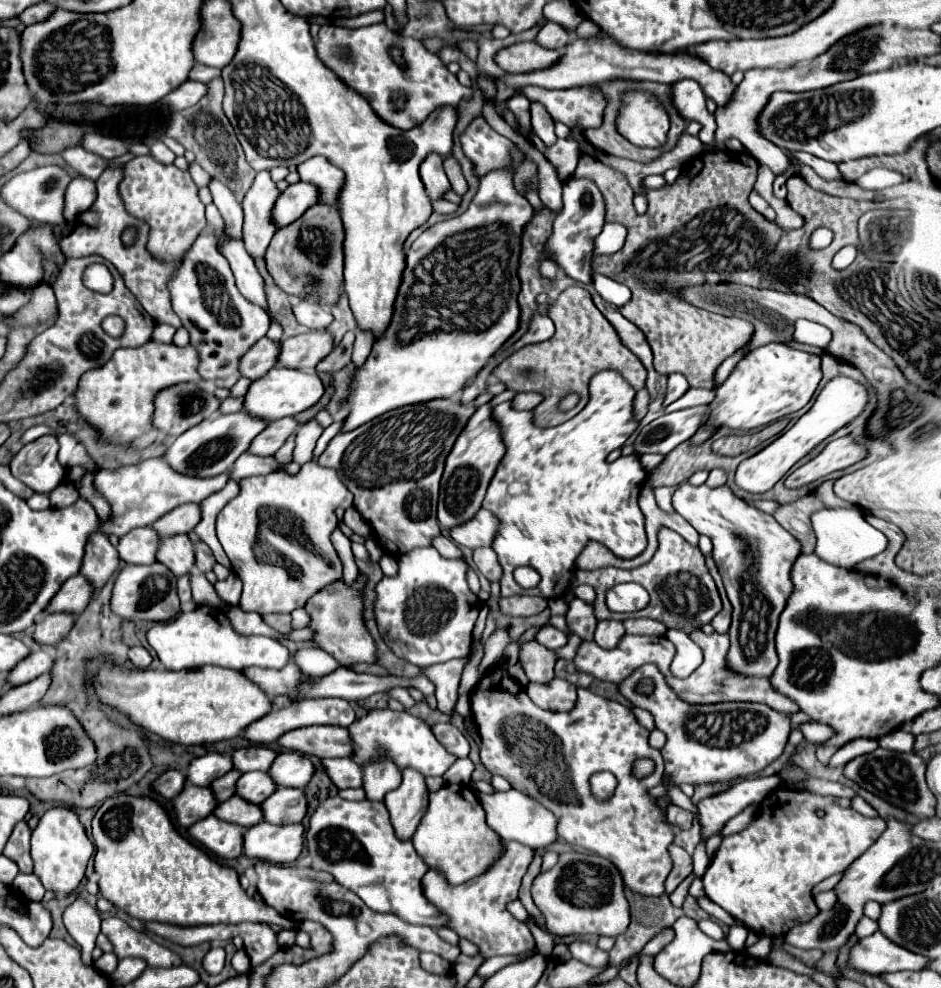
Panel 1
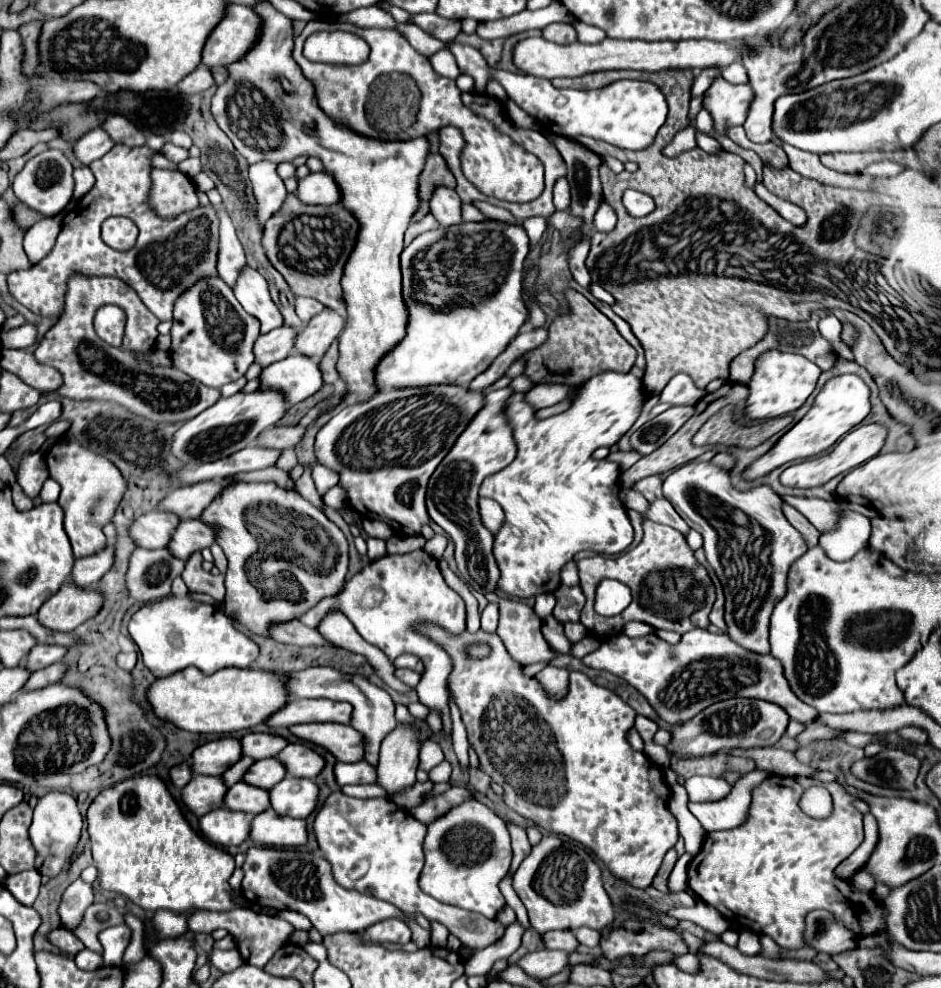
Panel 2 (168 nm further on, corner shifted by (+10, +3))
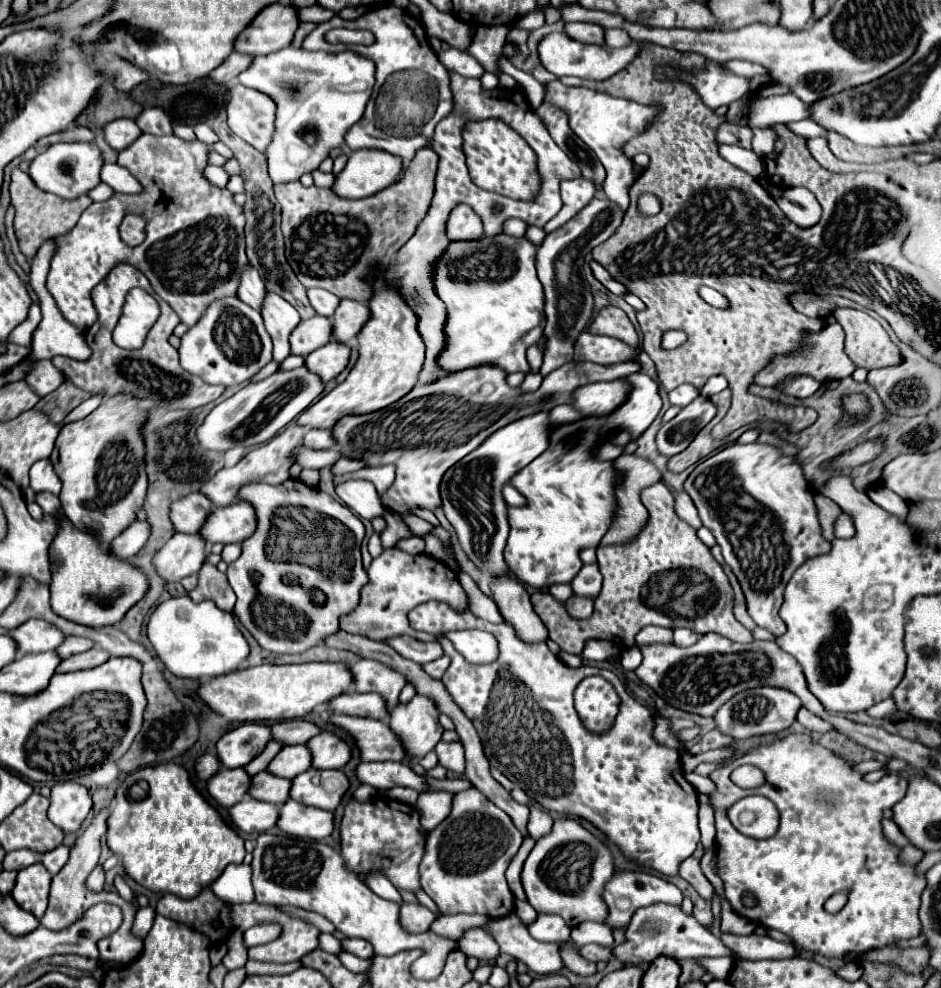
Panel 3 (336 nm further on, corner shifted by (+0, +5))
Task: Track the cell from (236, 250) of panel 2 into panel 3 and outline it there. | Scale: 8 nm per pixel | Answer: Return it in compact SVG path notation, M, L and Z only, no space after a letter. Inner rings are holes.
M249 265L247 271L245 271L243 277L241 277L237 297L239 297L243 303L247 303L249 307L261 311L263 301L265 301L265 295L267 295L267 291L265 291L265 285L263 285L261 277L259 277L257 271Z

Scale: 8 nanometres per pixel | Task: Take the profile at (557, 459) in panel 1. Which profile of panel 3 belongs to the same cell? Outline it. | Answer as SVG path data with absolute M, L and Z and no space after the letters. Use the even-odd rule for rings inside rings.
M639 371L625 379L631 383L631 391L617 411L609 417L585 417L553 429L551 447L511 479L511 483L527 497L527 505L508 509L510 531L503 555L509 571L535 589L571 583L583 565L577 561L579 551L597 547L611 525L617 473L611 462L595 459L593 451L599 439L619 429L629 431L633 439L637 439L661 411L657 383L651 377Z

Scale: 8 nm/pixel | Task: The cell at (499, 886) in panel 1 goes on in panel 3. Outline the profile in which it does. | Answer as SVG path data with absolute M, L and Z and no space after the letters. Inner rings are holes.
M477 789L453 795L453 807L445 821L425 839L421 867L421 887L435 901L441 915L479 913L501 919L515 911L515 899L509 891L505 871L519 851L523 835L513 821L495 803L489 803ZM449 869L483 869L479 873L453 873Z

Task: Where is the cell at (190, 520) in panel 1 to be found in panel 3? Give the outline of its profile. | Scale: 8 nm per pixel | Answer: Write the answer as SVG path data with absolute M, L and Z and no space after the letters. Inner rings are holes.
M287 425L285 431L281 431L277 437L273 437L269 443L249 451L237 465L233 467L223 467L221 471L217 471L213 475L213 479L209 479L201 493L205 493L215 505L223 507L223 505L231 505L233 501L237 501L237 491L243 487L243 485L249 485L253 481L261 481L261 483L271 483L271 485L279 485L283 481L289 479L289 469L291 465L295 463L295 455L293 451L297 447L303 445L303 435L305 435L305 427L299 427L299 425Z

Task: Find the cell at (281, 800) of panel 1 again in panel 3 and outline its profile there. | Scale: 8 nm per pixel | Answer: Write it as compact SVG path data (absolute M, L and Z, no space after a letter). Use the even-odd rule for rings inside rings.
M307 769L293 779L291 797L299 803L335 811L349 789L349 779L341 769Z

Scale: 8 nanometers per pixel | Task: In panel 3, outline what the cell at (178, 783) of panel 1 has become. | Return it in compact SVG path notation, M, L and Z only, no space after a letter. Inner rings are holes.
M203 755L203 757L199 757L199 761L195 763L195 771L197 771L197 777L199 779L211 779L217 771L219 771L219 767L221 767L221 763L219 763L219 759L217 759L217 755Z

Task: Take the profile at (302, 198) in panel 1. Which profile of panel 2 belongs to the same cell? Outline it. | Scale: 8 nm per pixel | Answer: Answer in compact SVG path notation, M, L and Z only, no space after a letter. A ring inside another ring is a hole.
M311 173L305 179L299 179L295 197L305 205L333 205L339 201L339 189L327 173Z

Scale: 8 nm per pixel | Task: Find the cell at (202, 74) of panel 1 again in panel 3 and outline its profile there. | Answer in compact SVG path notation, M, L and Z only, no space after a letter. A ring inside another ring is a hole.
M287 47L277 53L257 57L253 61L253 67L243 71L239 75L239 83L245 87L257 89L265 95L269 95L275 105L275 133L273 141L267 147L267 159L269 159L269 175L273 183L287 183L287 181L297 181L303 173L315 171L325 157L329 157L329 151L335 147L341 147L345 141L345 131L357 123L367 107L367 101L373 93L373 83L375 83L375 67L371 59L365 59L363 55L357 55L353 51L345 53L325 53L325 51L305 51L305 49L295 49ZM303 133L311 135L311 145L303 139Z

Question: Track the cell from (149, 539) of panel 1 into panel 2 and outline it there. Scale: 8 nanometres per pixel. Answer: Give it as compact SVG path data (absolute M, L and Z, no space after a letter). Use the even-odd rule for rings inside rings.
M149 511L137 521L131 523L131 541L141 549L161 549L167 547L171 533L179 525L179 519L173 513Z

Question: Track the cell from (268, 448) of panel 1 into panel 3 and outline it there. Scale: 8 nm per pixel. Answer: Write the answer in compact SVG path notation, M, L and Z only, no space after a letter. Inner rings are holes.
M309 429L305 433L305 447L309 449L329 449L335 445L333 433L331 431L321 431L321 429Z

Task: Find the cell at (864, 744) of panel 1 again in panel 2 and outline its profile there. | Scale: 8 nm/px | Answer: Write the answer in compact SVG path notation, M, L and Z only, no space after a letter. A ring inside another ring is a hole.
M751 771L737 779L733 791L723 799L715 803L689 803L691 813L699 819L703 829L707 833L721 831L721 829L733 829L741 825L747 819L747 809L751 805L751 791L755 785L759 785L769 771Z

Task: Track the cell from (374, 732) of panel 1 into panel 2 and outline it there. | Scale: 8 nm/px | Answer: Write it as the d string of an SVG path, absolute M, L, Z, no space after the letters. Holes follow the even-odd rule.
M429 739L423 741L419 751L421 751L419 753L419 761L421 761L419 769L423 769L423 771L431 771L435 765L439 765L445 758L439 743L429 741Z

